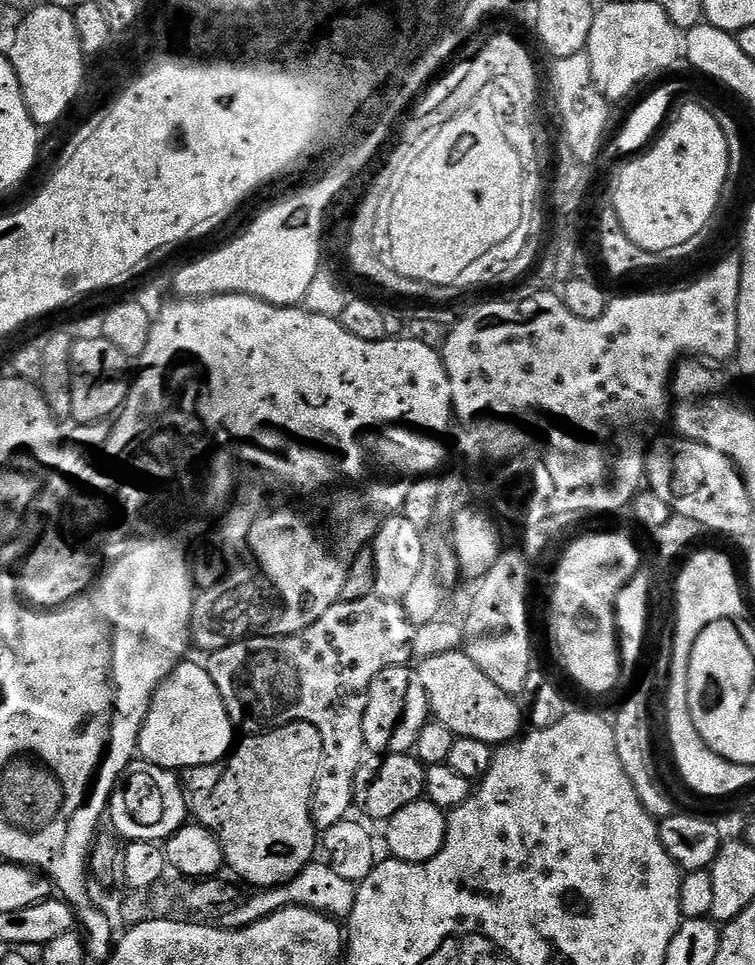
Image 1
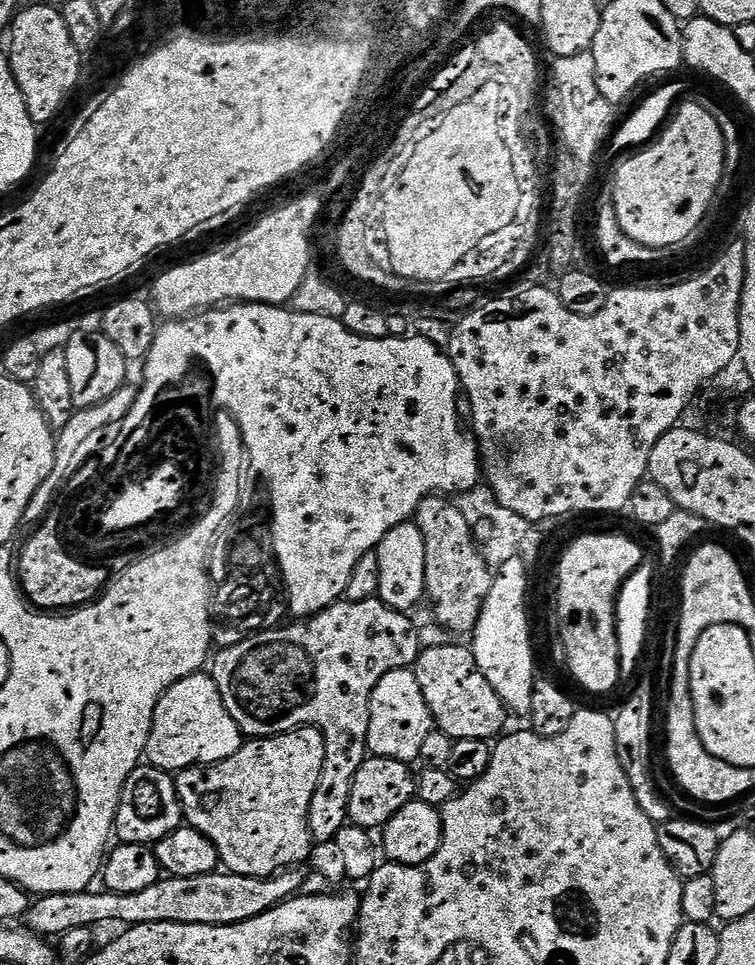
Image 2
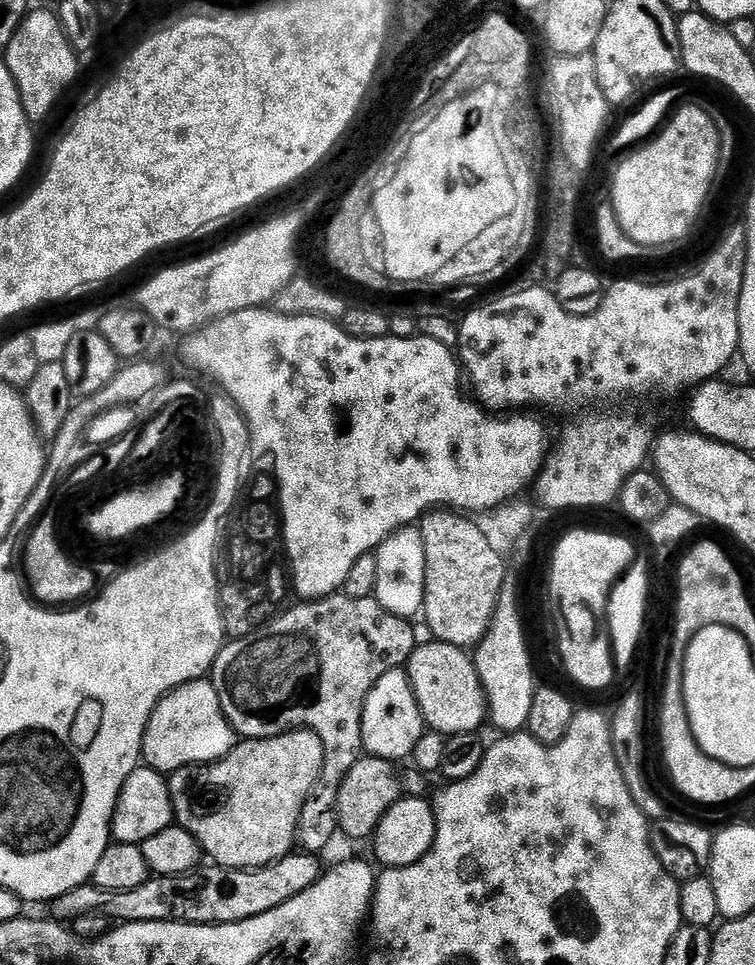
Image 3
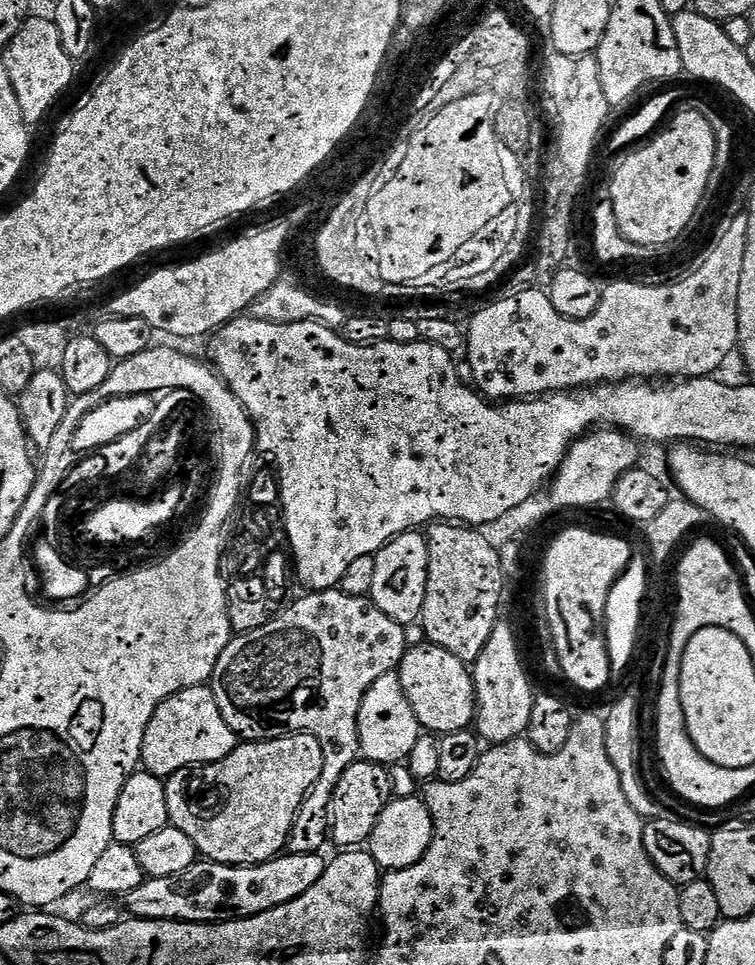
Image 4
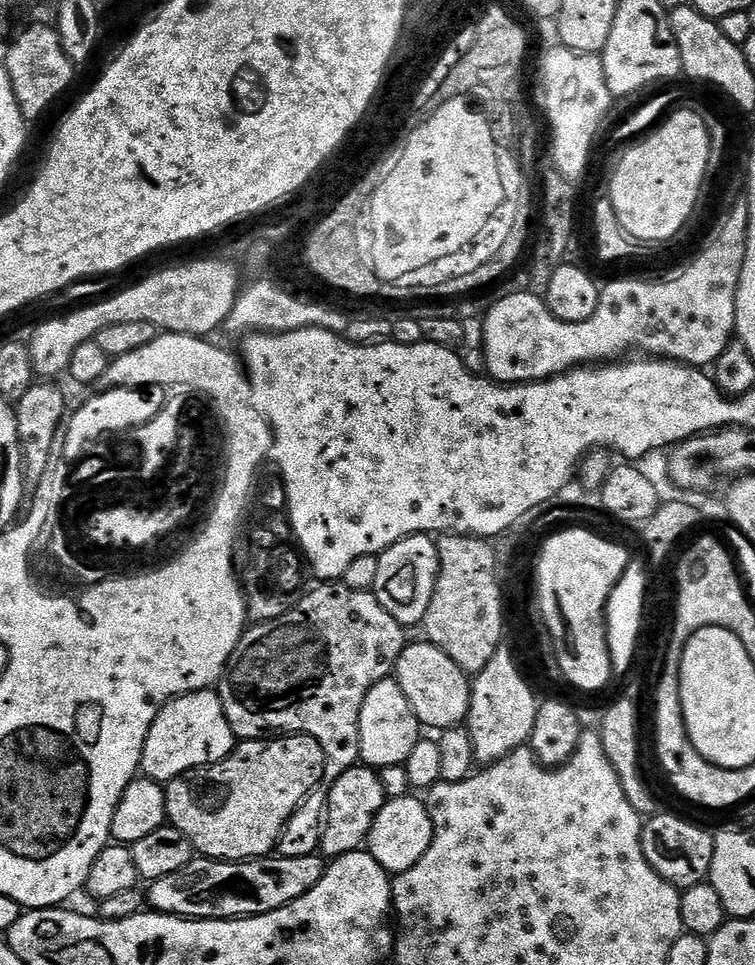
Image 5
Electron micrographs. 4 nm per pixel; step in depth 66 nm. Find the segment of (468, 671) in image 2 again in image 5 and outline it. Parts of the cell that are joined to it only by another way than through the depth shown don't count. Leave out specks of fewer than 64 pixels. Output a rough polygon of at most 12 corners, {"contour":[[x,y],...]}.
{"contour":[[405,643],[394,669],[425,729],[467,721],[469,673],[438,646]]}

